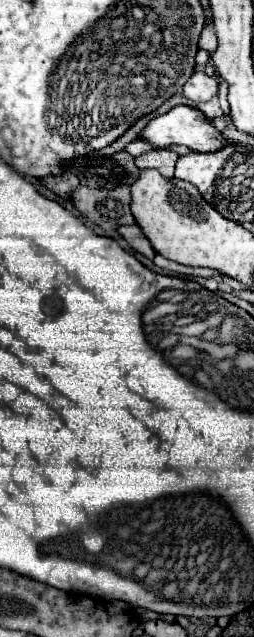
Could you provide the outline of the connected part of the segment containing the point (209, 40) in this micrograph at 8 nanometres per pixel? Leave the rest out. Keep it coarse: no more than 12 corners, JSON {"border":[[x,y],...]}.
{"border":[[209,22],[199,38],[199,48],[217,50],[217,34]]}

